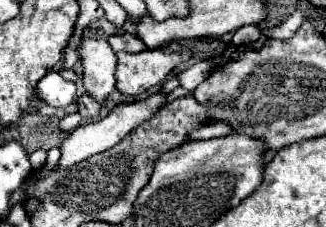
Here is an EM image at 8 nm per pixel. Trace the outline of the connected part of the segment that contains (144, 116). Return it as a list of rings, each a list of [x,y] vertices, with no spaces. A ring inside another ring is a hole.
[[[158,91],[158,93],[150,95],[150,97],[140,99],[140,101],[134,101],[134,103],[120,103],[120,105],[114,105],[114,109],[112,109],[104,119],[98,119],[98,121],[94,121],[94,123],[76,127],[76,129],[66,137],[66,141],[60,145],[62,157],[60,157],[58,169],[68,169],[68,167],[72,167],[74,163],[92,157],[94,153],[102,153],[102,151],[106,151],[106,149],[114,147],[114,145],[116,145],[120,139],[124,139],[132,129],[136,129],[138,125],[150,121],[150,119],[162,109],[164,103],[166,103],[166,95]]]

